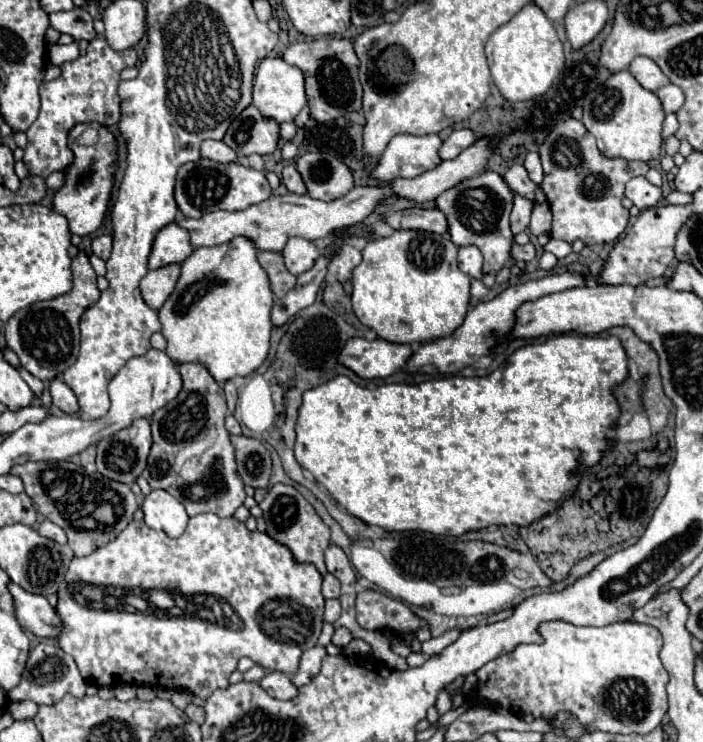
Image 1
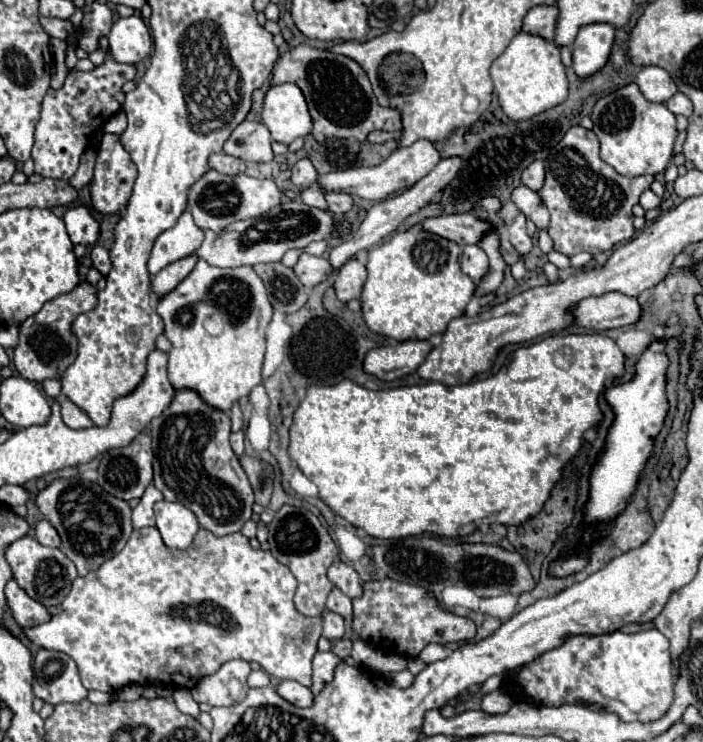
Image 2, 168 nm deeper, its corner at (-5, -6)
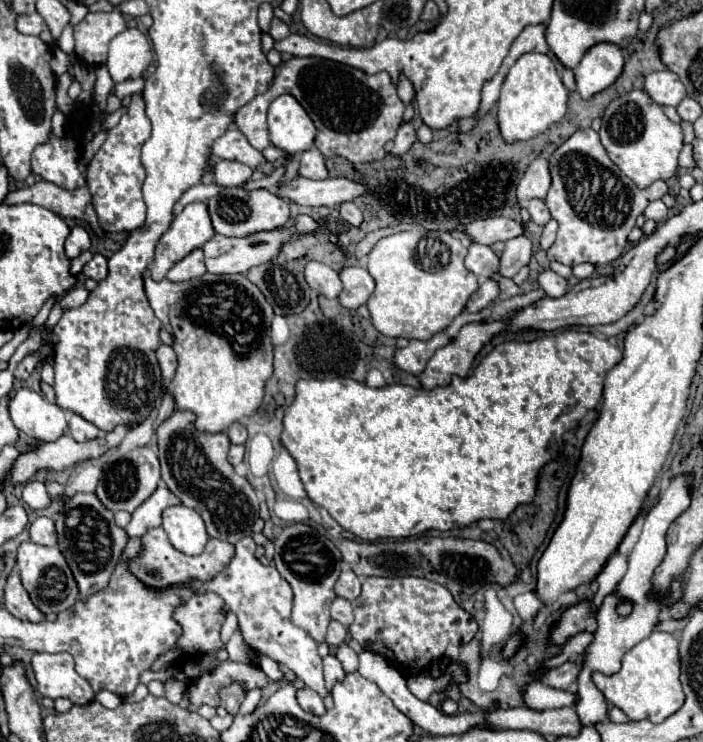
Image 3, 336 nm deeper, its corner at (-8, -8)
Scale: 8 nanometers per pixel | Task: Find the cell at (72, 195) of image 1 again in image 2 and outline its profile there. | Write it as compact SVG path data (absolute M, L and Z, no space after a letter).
M77 205L77 207L67 209L63 221L67 225L67 233L73 243L95 245L99 237L99 221L91 215L89 207Z

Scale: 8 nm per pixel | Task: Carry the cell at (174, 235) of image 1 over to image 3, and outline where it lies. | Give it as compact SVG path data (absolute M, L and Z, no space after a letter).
M204 201L186 205L184 211L174 217L172 225L156 245L154 263L150 267L152 279L162 281L180 259L184 259L190 251L202 247L214 235L216 233L210 221L208 205Z

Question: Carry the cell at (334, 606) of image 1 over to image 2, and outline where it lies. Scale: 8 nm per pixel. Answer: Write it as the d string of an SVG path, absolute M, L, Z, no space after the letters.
M325 611L325 615L323 615L323 637L327 637L329 641L335 641L335 639L341 639L343 633L345 633L343 617L339 613Z

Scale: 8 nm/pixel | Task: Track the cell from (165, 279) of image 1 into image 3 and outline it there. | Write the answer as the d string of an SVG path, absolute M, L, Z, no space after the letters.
M194 249L192 253L188 253L182 261L178 261L170 271L168 271L168 279L170 281L188 281L194 277L200 277L206 273L204 267L204 253L202 249Z

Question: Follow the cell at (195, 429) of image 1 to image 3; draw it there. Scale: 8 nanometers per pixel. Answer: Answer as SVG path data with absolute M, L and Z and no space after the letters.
M174 411L174 415L158 427L156 435L162 479L182 505L200 513L210 537L236 543L242 537L252 535L252 523L258 517L256 491L248 479L236 475L234 467L228 463L226 455L230 443L226 433L200 435L192 423L194 415L190 411Z

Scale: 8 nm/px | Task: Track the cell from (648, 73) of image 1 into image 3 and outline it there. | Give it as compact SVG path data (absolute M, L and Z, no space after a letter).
M672 71L650 73L644 79L644 89L658 105L674 105L676 107L686 97L686 89L684 89L680 77Z

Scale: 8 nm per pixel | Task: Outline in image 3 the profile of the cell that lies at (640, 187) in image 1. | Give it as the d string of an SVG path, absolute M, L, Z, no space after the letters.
M652 201L648 207L646 207L646 211L644 211L644 217L646 219L652 219L652 221L656 221L656 223L662 223L662 221L666 221L668 219L668 207L662 203L662 201Z

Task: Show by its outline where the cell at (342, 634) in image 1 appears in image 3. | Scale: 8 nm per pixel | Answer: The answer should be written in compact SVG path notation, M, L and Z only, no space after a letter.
M340 645L336 649L336 657L340 659L340 663L342 663L342 667L344 667L346 673L358 671L358 655L348 645Z

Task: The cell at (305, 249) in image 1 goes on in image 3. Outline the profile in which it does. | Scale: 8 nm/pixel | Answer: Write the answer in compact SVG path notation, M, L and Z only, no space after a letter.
M310 261L306 265L306 281L312 289L316 289L320 295L324 295L328 299L336 299L342 291L338 273L332 267L318 263L318 261Z

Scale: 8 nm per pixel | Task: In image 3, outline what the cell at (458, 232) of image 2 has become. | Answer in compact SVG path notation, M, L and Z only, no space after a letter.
M492 217L492 219L482 219L476 223L462 225L460 231L468 233L474 243L482 245L492 245L496 241L508 241L524 233L522 223L508 219L508 217Z

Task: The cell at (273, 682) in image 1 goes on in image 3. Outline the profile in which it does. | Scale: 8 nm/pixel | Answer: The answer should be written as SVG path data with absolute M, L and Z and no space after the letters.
M304 687L304 689L300 689L300 691L296 693L296 697L298 697L298 703L300 703L300 707L302 707L304 711L314 713L314 715L324 715L324 713L326 713L324 701L322 701L320 695L316 695L316 691Z

